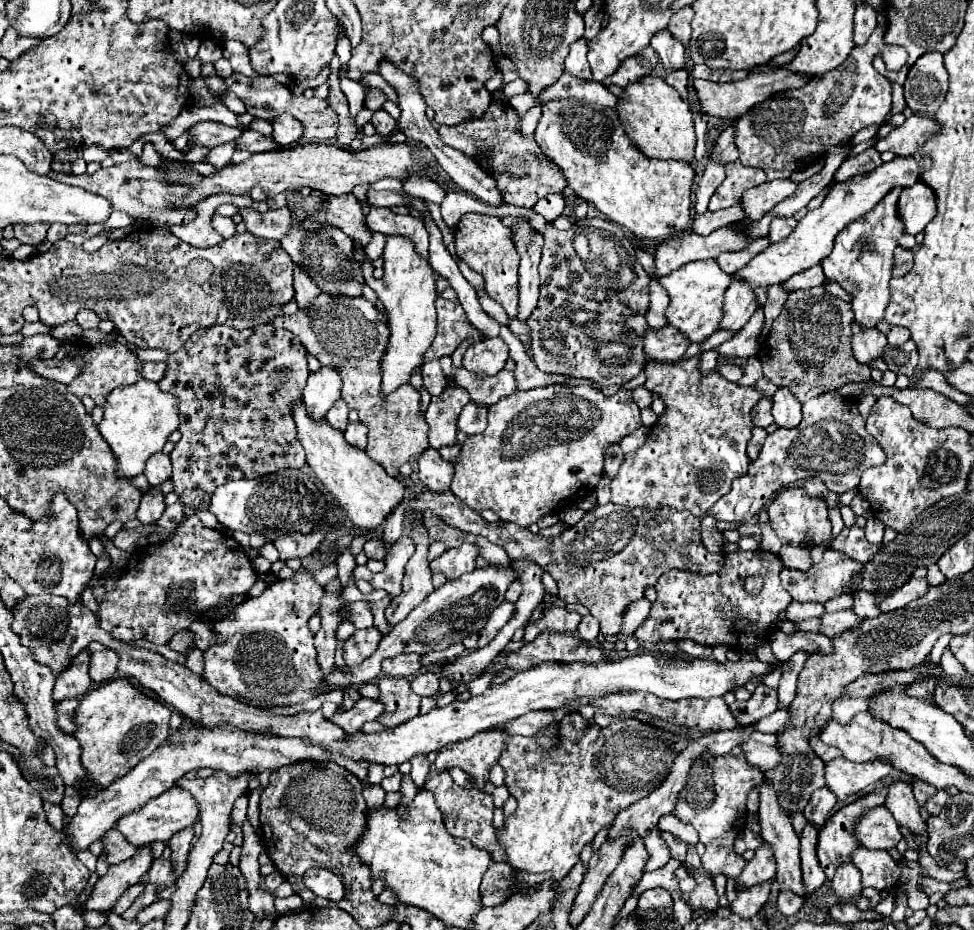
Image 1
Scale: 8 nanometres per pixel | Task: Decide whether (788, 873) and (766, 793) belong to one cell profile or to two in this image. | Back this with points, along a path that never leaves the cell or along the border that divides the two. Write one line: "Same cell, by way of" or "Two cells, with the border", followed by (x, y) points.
Same cell, by way of (784, 846)

